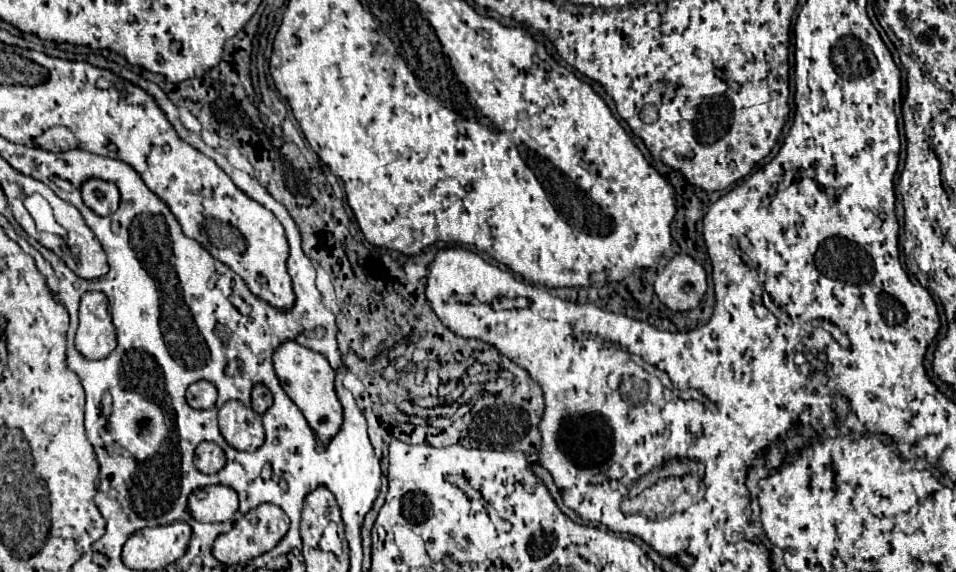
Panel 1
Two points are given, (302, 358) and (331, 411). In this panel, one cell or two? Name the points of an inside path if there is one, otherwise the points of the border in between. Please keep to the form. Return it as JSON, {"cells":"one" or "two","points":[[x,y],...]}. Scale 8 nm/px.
{"cells":"one","points":[[315,384]]}

